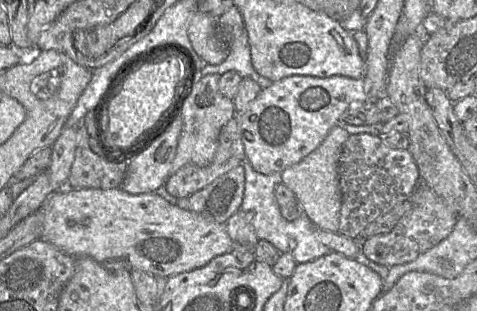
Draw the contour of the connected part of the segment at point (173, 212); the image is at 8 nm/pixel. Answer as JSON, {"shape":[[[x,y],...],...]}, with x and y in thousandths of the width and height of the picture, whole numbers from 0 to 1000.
{"shape":[[[132,601],[103,627],[80,678],[92,698],[90,746],[86,759],[88,768],[153,826],[184,823],[229,865],[294,865],[323,884],[325,891],[356,891],[426,859],[447,830],[488,807],[488,778],[476,746],[474,714],[447,711],[409,682],[379,669],[371,656],[358,656],[327,617],[270,624],[256,611],[254,601],[235,608],[149,608]]]}

